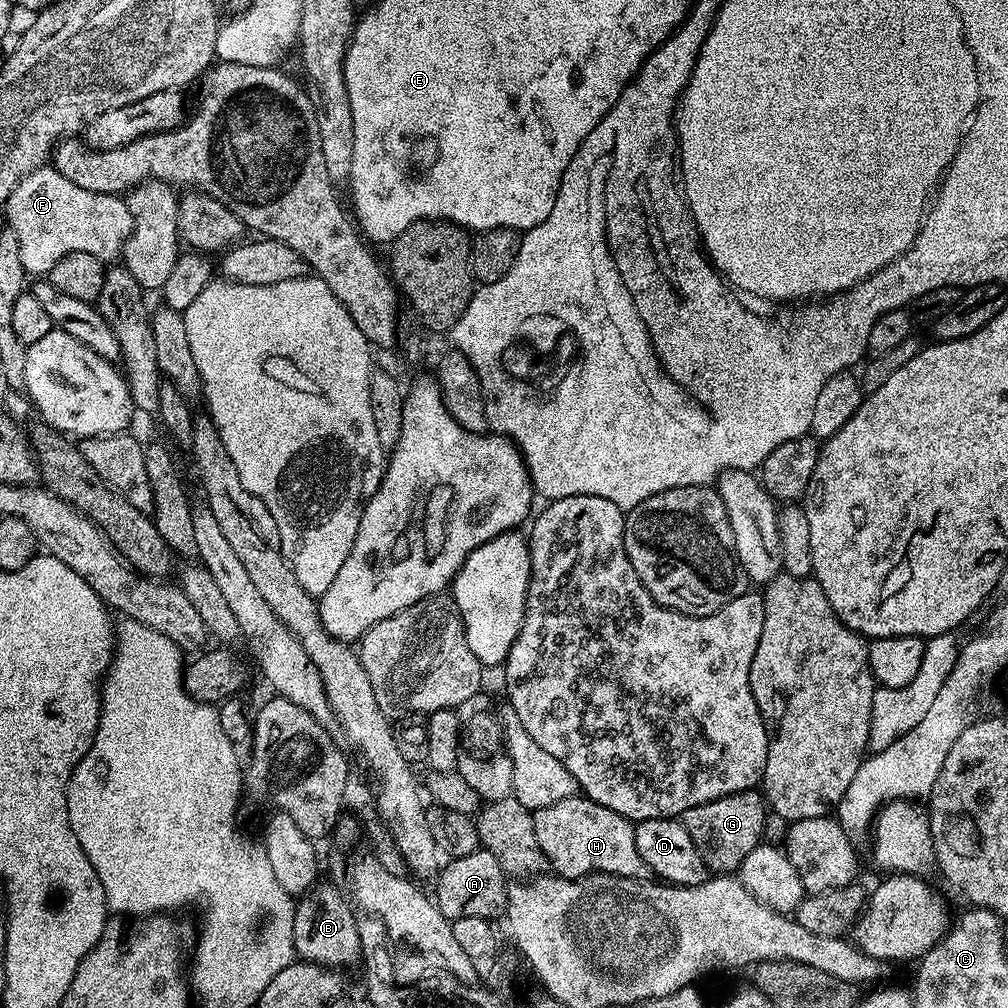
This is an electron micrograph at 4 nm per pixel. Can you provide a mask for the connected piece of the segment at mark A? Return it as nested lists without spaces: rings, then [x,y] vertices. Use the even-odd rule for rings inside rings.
[[[478,850],[474,854],[449,859],[447,863],[448,865],[445,868],[443,865],[439,869],[438,875],[435,877],[435,880],[437,880],[434,899],[438,910],[448,921],[451,922],[458,918],[486,918],[487,920],[495,921],[496,916],[503,917],[505,915],[508,906],[509,881],[506,879],[506,874],[502,870],[498,858],[494,858],[494,854]]]

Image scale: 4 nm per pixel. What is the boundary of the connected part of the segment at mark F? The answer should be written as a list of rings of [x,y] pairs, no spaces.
[[[51,166],[38,167],[21,178],[8,199],[3,201],[2,208],[8,215],[7,227],[17,238],[22,266],[28,274],[47,274],[62,257],[71,252],[94,254],[99,260],[112,262],[115,256],[117,259],[123,253],[124,243],[132,232],[132,215],[127,203],[119,195],[82,190],[82,186],[74,186],[70,178],[62,178],[62,174],[58,174],[58,170]]]

